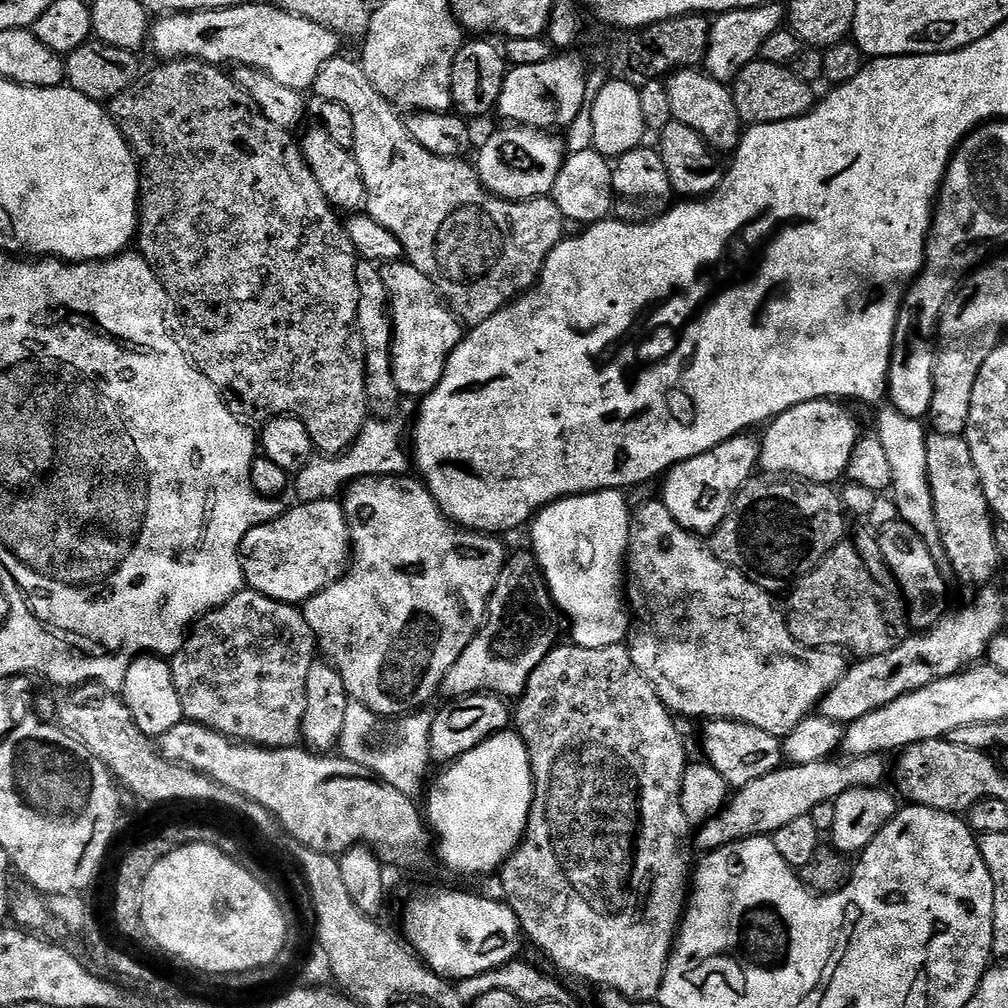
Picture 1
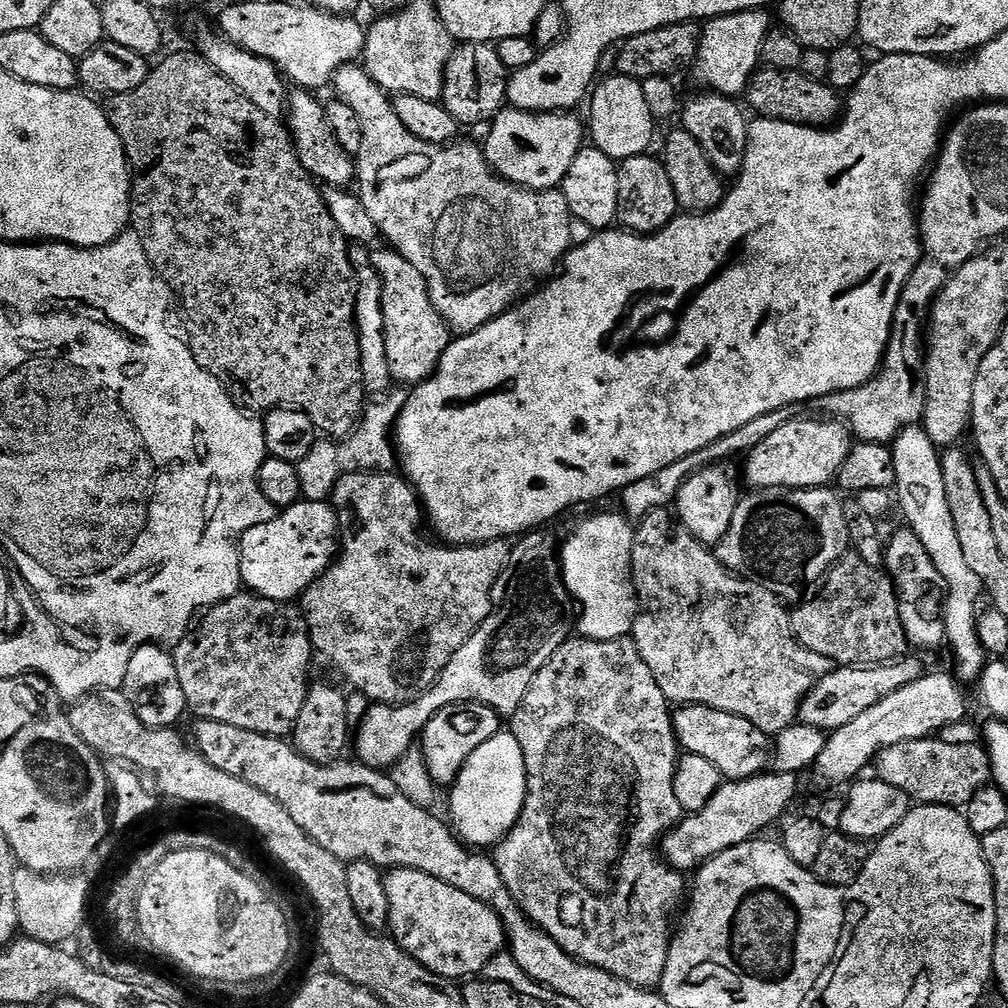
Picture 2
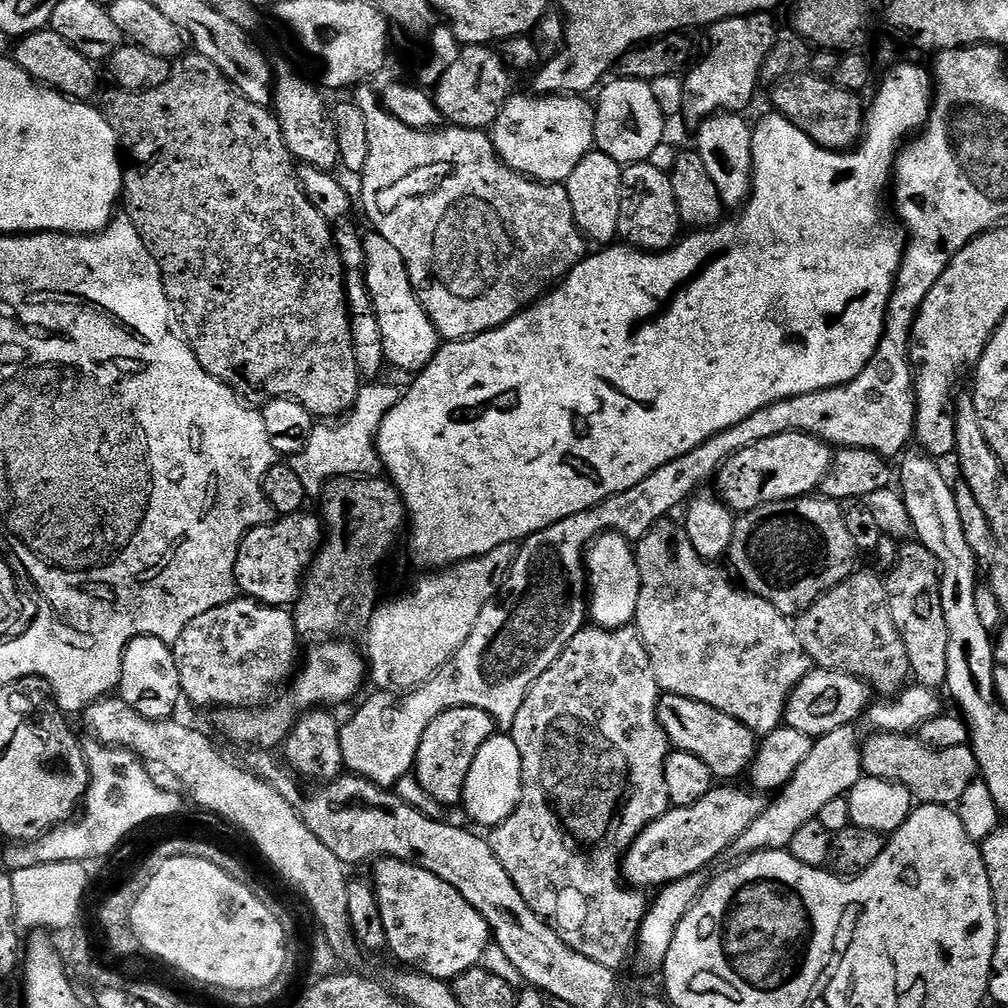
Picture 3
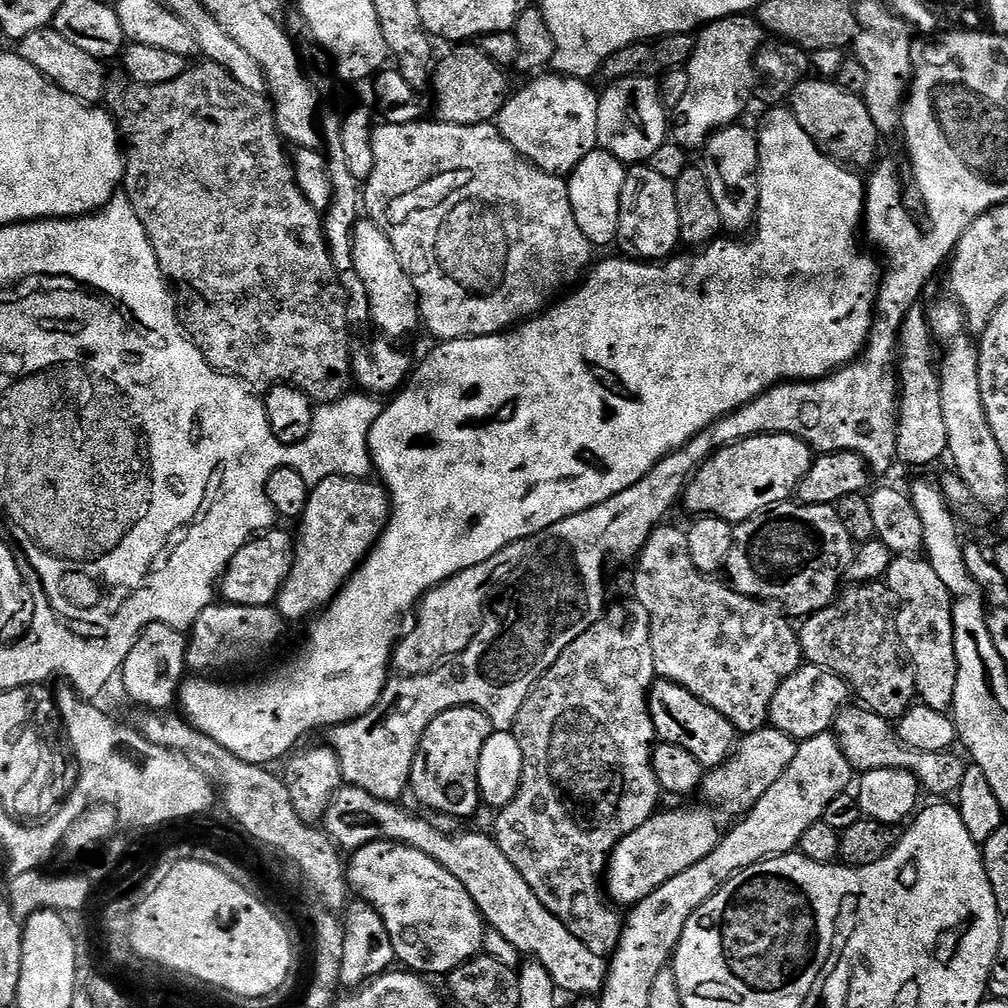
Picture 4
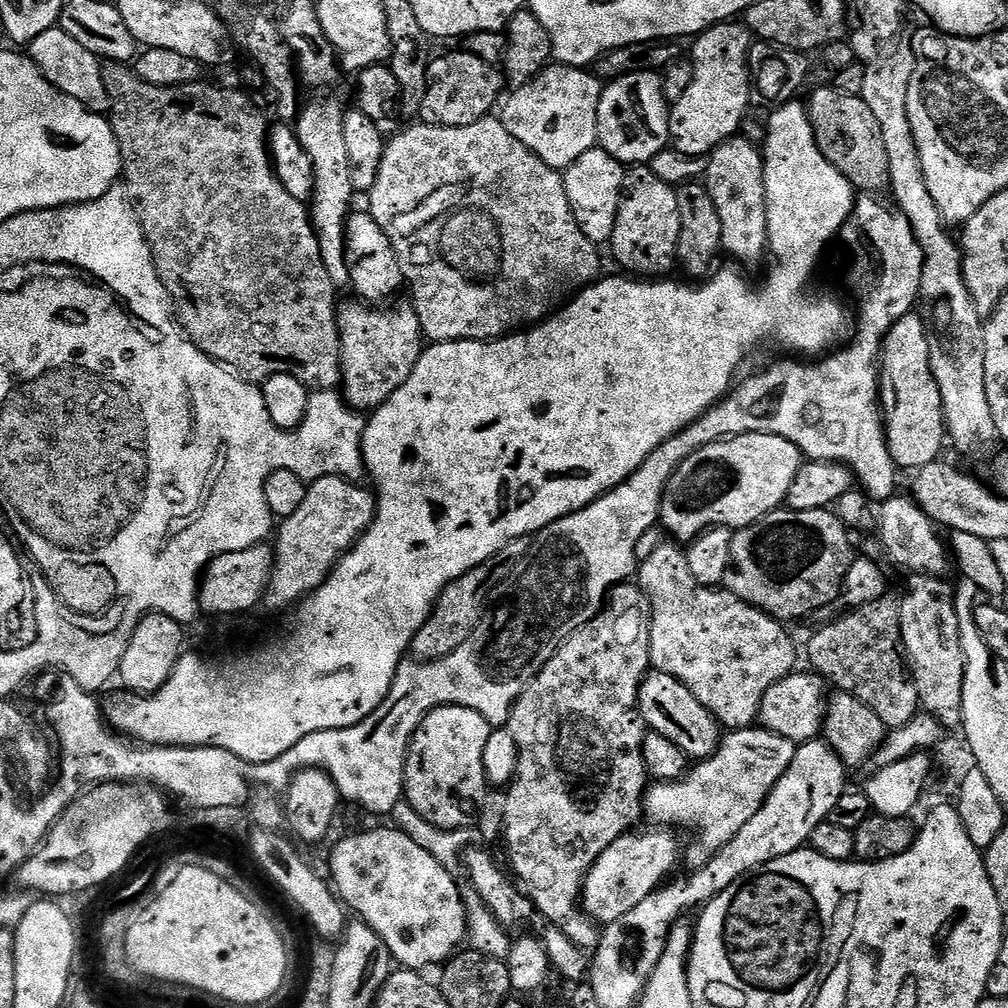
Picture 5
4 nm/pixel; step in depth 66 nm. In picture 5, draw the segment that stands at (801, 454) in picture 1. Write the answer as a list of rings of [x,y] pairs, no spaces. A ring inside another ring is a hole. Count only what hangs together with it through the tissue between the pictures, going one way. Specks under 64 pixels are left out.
[[[742,434],[719,440],[686,458],[670,478],[660,503],[659,527],[669,532],[676,542],[691,542],[709,528],[745,528],[766,514],[777,511],[787,501],[790,482],[798,474],[802,457],[799,448],[786,438],[770,434]]]

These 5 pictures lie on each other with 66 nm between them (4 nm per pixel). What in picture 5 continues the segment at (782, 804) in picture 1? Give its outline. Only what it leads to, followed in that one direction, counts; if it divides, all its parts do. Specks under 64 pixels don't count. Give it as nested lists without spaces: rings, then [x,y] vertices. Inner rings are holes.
[[[672,830],[648,831],[652,832],[644,832],[641,836],[625,834],[618,837],[613,844],[606,846],[606,850],[602,850],[586,874],[584,888],[580,891],[580,902],[584,913],[597,925],[607,926],[618,922],[618,918],[630,914],[630,910],[634,910],[642,898],[656,891],[666,878],[673,875],[672,867],[676,859],[682,856],[682,848],[680,852],[680,844],[676,841],[677,833]]]

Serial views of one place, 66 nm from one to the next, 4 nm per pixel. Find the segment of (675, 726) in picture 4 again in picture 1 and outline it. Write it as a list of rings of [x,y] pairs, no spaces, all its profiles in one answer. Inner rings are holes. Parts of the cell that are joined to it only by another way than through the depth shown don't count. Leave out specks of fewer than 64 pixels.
[[[710,720],[703,728],[703,759],[711,764],[714,770],[718,770],[722,778],[726,778],[729,789],[739,790],[750,786],[750,782],[766,778],[766,774],[778,771],[785,763],[781,737],[766,734],[766,730],[758,730],[758,726],[750,726],[737,720]]]

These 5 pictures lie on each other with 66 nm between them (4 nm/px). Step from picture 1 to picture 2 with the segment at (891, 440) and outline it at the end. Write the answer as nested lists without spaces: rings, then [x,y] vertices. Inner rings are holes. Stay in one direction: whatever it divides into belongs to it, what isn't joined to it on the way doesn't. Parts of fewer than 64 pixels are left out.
[[[920,426],[905,428],[890,447],[894,454],[896,475],[894,500],[898,508],[904,511],[903,523],[912,528],[914,534],[918,534],[918,539],[922,546],[926,546],[934,566],[938,566],[938,574],[944,579],[944,635],[950,648],[952,644],[952,656],[956,659],[955,679],[964,686],[972,683],[975,685],[986,671],[986,653],[979,640],[978,609],[976,610],[985,590],[978,574],[970,570],[970,565],[962,555],[958,530],[954,530],[954,516],[950,514],[946,488],[942,483],[941,453]]]

